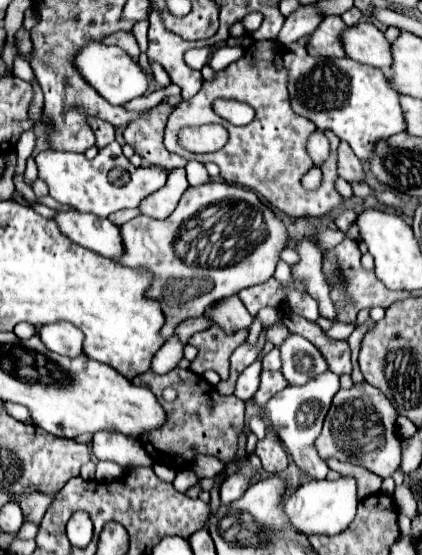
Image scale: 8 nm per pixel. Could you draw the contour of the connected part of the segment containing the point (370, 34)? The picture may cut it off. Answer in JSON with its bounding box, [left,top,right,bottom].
[342,22,392,70]

